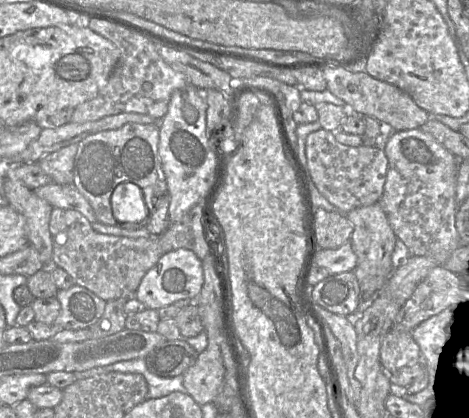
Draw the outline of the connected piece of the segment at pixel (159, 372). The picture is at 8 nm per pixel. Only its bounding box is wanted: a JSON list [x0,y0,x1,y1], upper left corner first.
[144,340,199,377]

